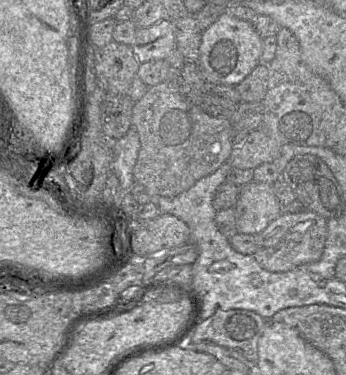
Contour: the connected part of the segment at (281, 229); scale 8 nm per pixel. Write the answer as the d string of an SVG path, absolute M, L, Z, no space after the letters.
M310 210L282 213L257 234L257 250L253 254L254 258L262 268L270 272L286 272L319 260L327 238L327 220Z

